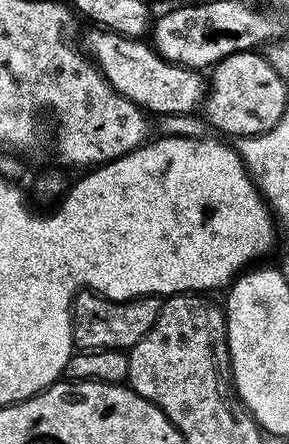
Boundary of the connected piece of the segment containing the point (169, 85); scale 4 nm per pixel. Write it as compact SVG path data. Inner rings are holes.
M89 28L82 47L96 62L101 75L111 83L114 91L126 95L134 104L152 115L182 115L196 113L203 106L206 81L197 70L187 69L167 61L147 40L123 37L109 29Z

